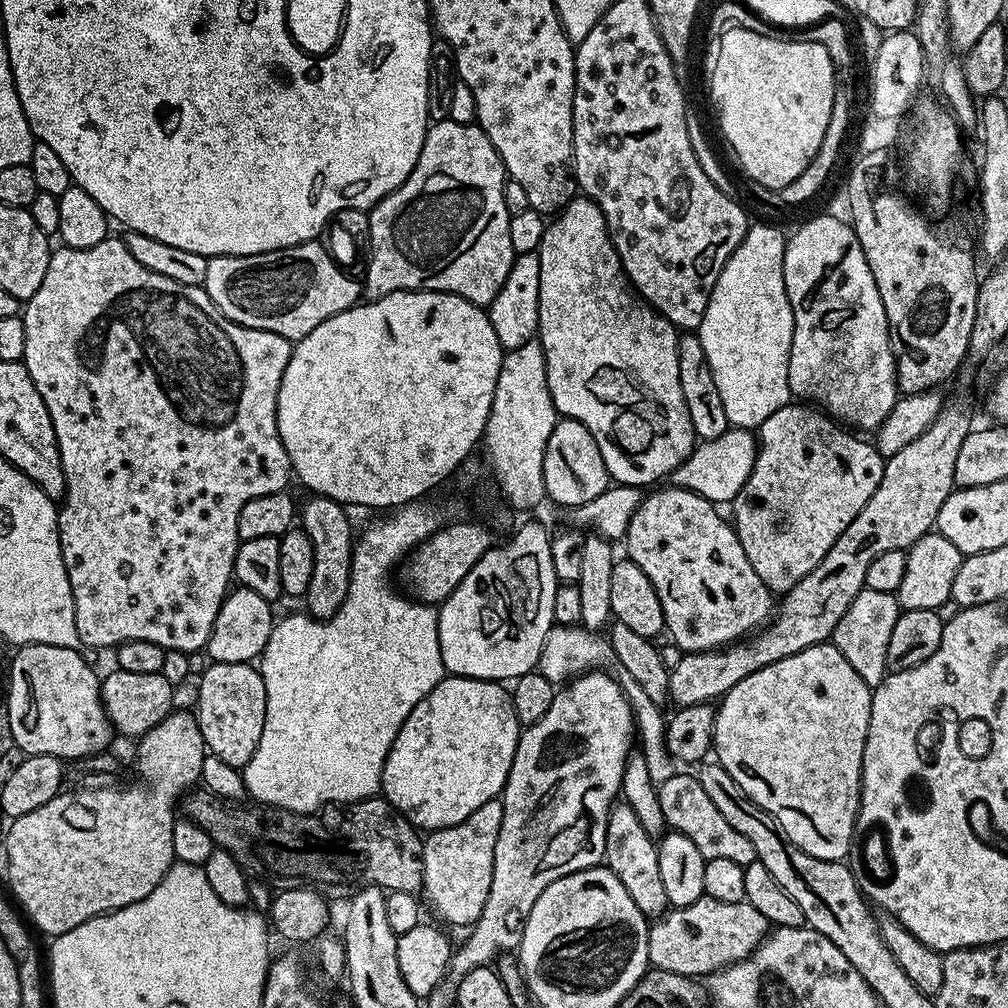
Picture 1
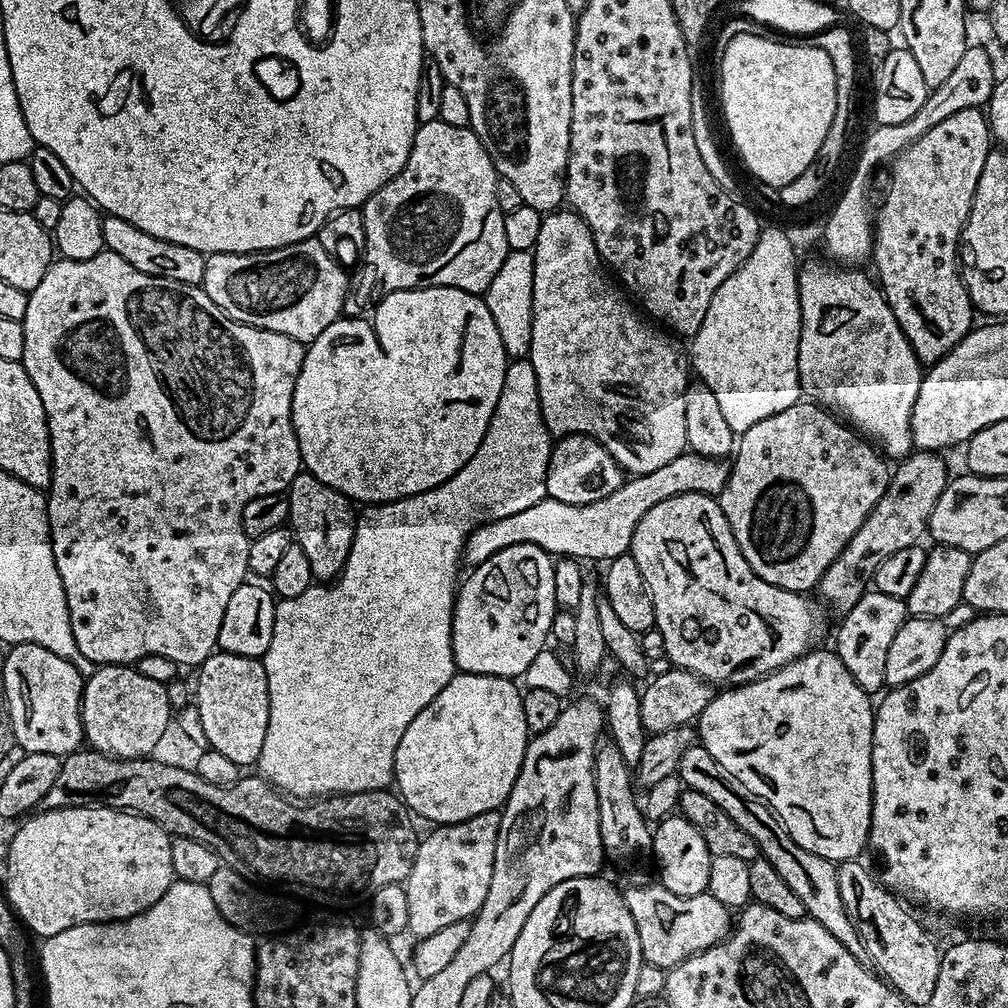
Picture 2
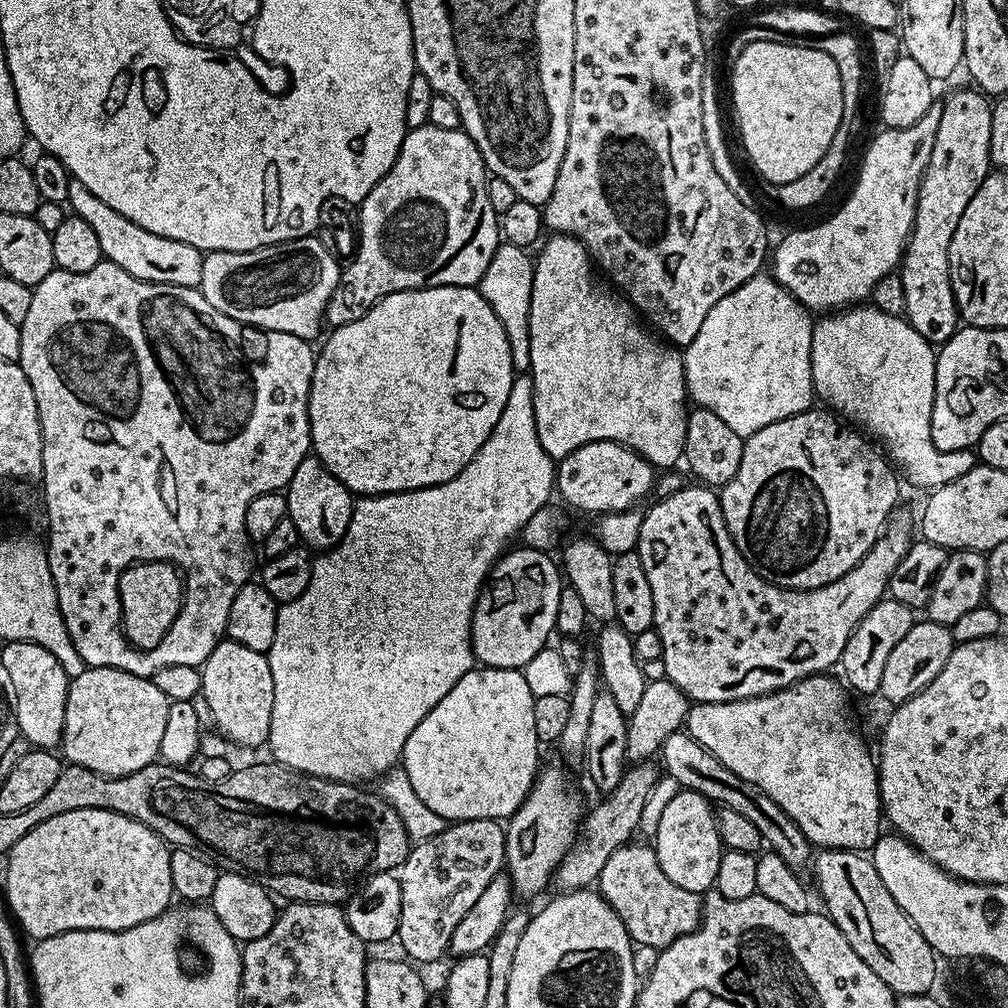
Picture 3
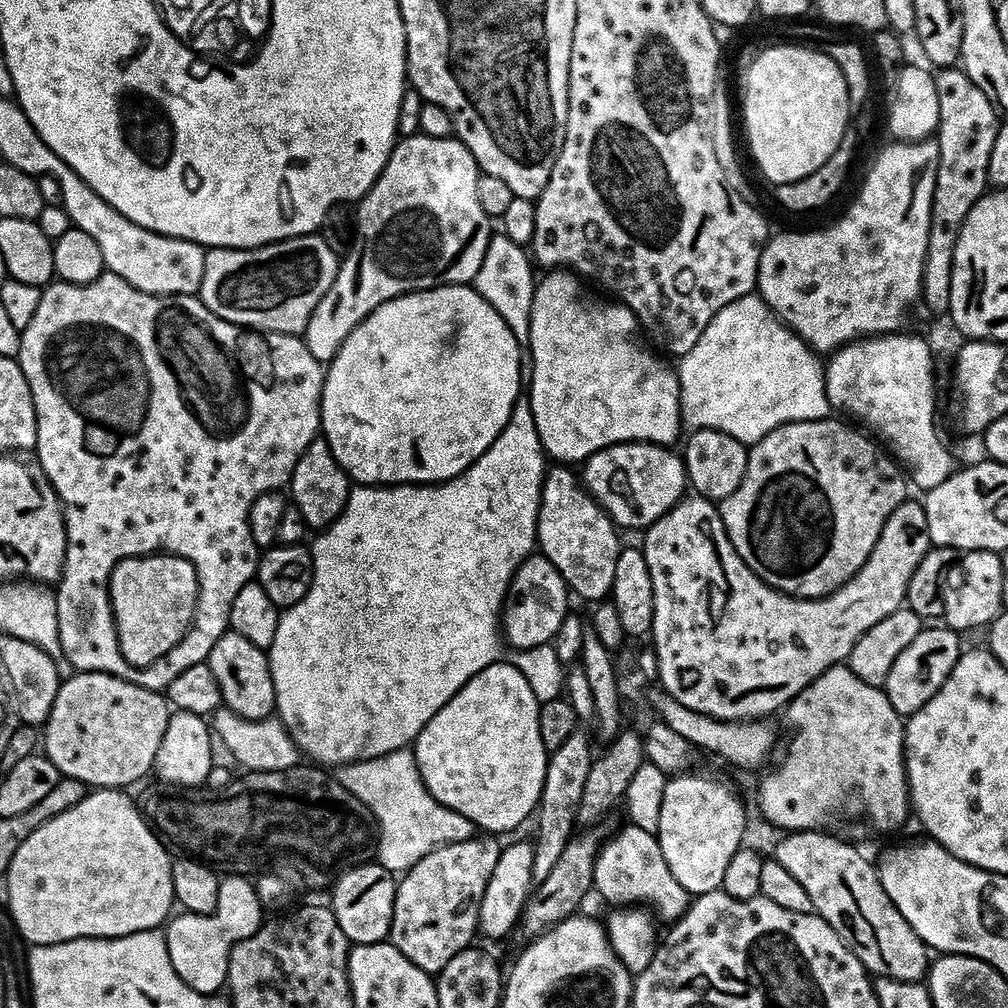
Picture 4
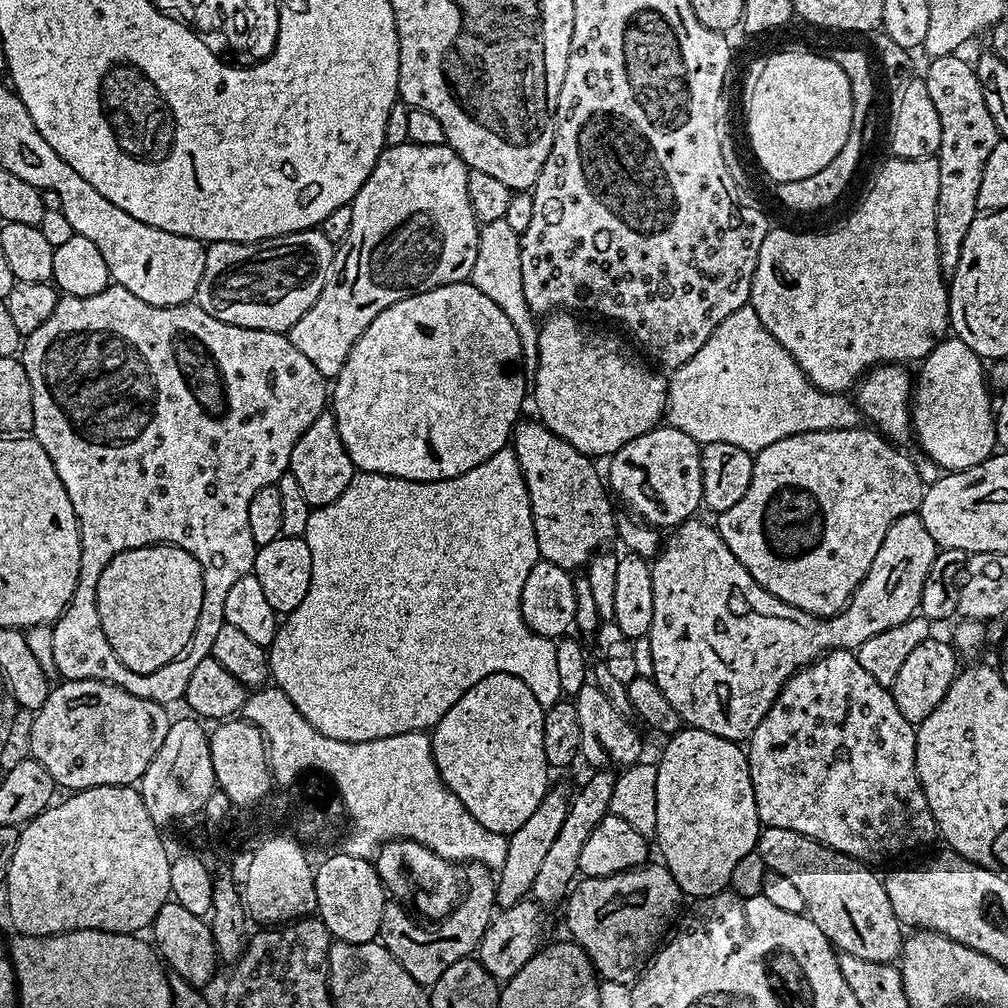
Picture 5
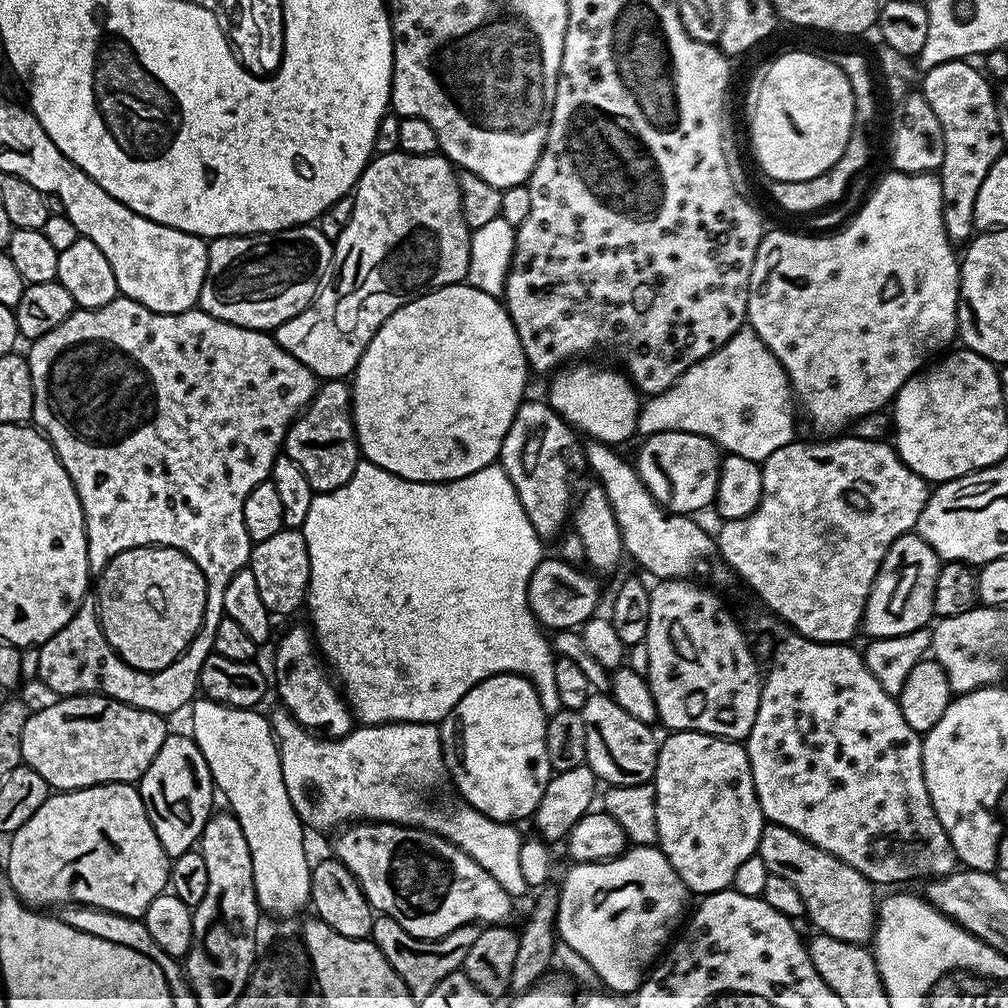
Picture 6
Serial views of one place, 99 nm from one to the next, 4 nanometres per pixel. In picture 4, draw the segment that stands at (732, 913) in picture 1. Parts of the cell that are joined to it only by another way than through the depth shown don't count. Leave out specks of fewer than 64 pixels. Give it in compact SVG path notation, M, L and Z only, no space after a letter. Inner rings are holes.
M625 823L623 827L617 827L612 835L601 844L600 851L596 853L594 874L592 875L595 895L600 895L604 900L613 900L612 904L616 906L636 906L642 902L639 900L645 900L644 904L650 906L651 911L657 917L660 915L662 919L668 920L667 922L679 920L680 915L688 909L690 894L681 886L678 878L674 878L674 874L670 874L670 866L666 866L666 858L662 858L662 846L656 839L656 833L647 832L642 830L642 826L634 826L629 823Z

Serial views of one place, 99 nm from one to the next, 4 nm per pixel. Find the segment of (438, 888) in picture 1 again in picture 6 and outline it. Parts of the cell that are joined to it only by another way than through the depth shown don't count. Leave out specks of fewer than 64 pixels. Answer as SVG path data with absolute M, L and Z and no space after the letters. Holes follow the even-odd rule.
M377 915L372 922L370 939L378 946L378 950L382 950L382 954L386 954L386 962L390 962L398 978L406 982L413 998L421 1001L426 998L426 994L430 994L430 990L434 990L434 986L438 986L438 982L442 982L442 978L446 978L446 974L463 969L466 954L470 954L470 946L474 946L479 933L480 928L477 925L467 924L461 928L455 928L453 932L442 938L427 941L418 946L418 941L409 932L402 930L402 926L394 922L394 918Z

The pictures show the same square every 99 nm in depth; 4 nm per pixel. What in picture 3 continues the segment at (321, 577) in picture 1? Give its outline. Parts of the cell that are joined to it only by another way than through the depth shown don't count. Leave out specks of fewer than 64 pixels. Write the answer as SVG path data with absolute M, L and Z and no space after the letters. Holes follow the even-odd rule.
M309 454L299 464L298 470L294 470L294 478L290 478L286 495L288 497L287 519L292 520L294 526L298 526L301 541L309 549L327 550L342 542L350 526L354 496L347 486L338 482L338 478L334 478L334 474L330 474L330 470L326 470L326 466L322 466L322 462L314 454Z

